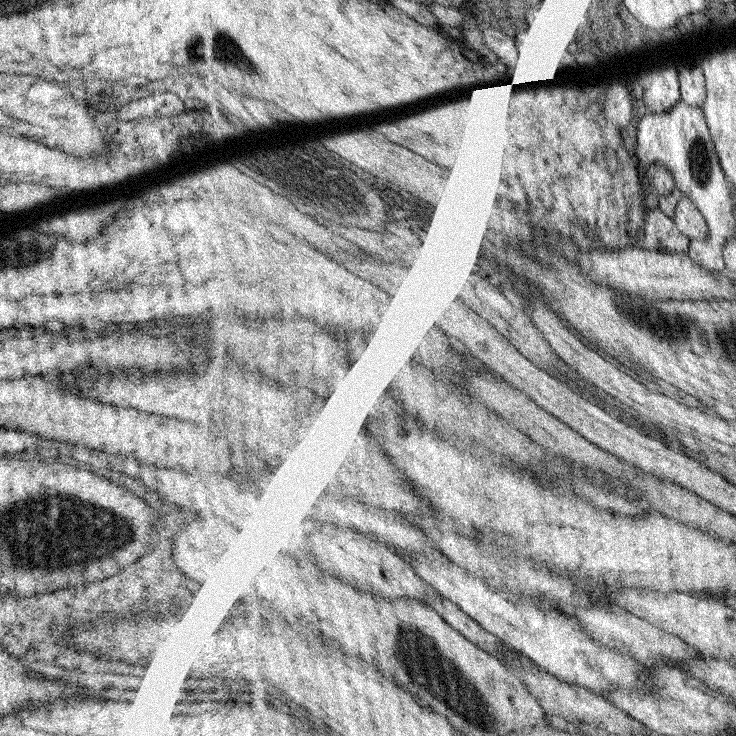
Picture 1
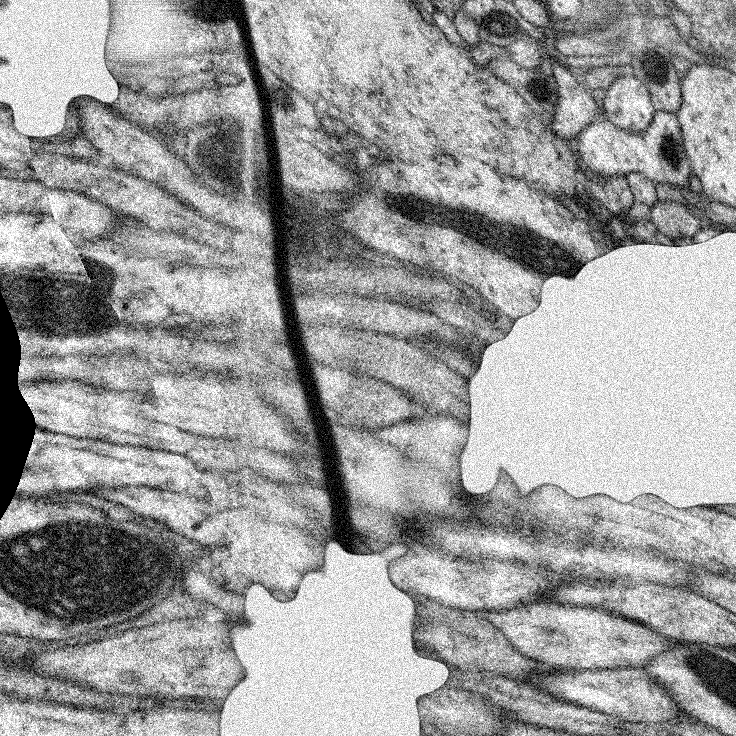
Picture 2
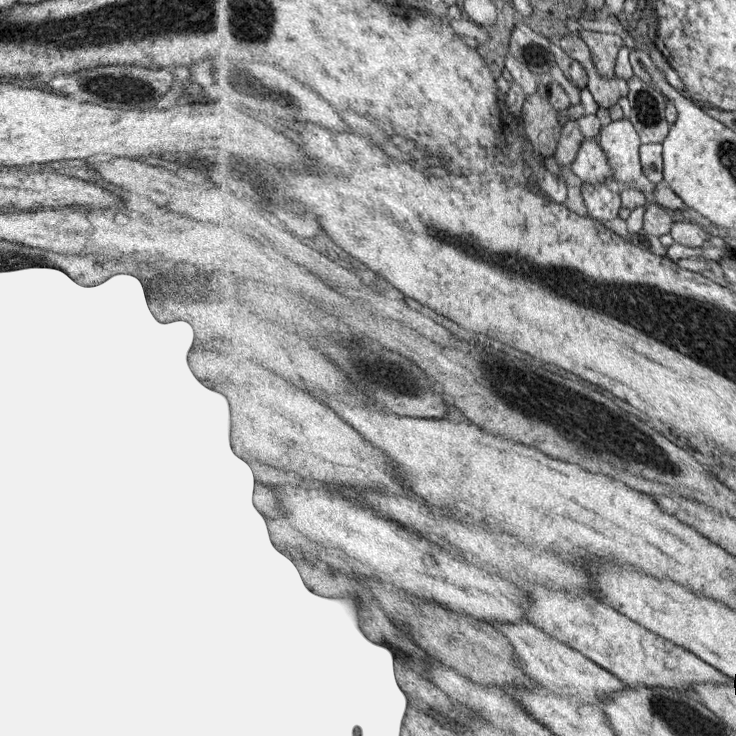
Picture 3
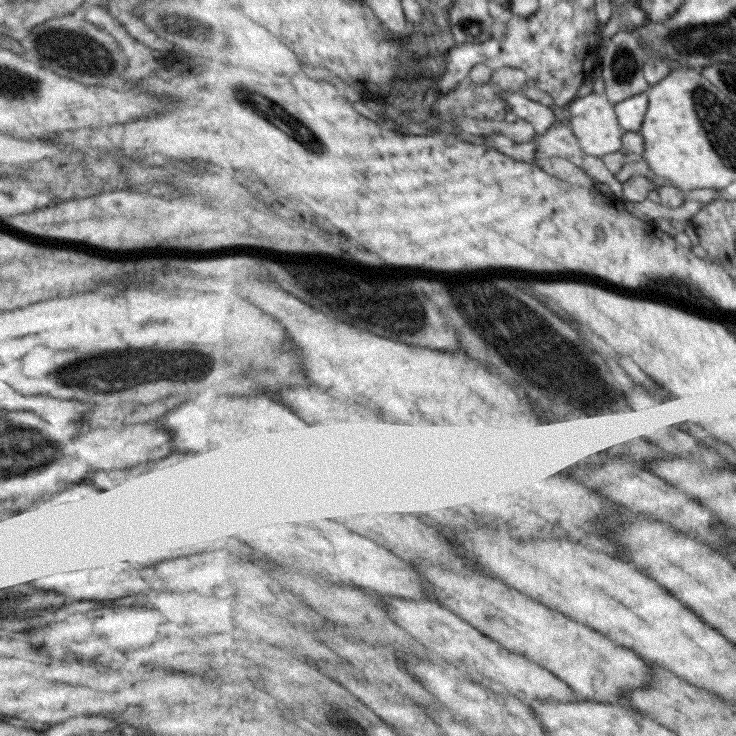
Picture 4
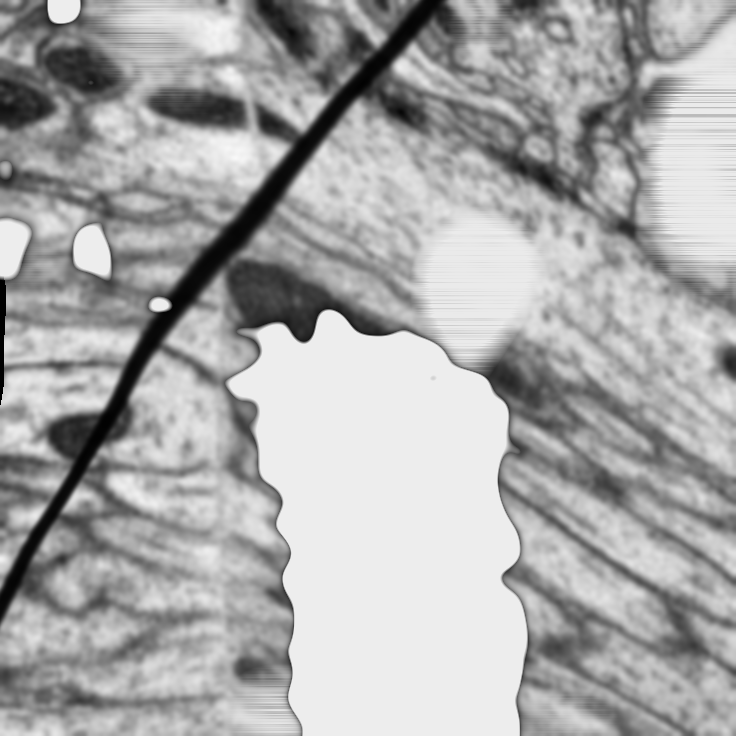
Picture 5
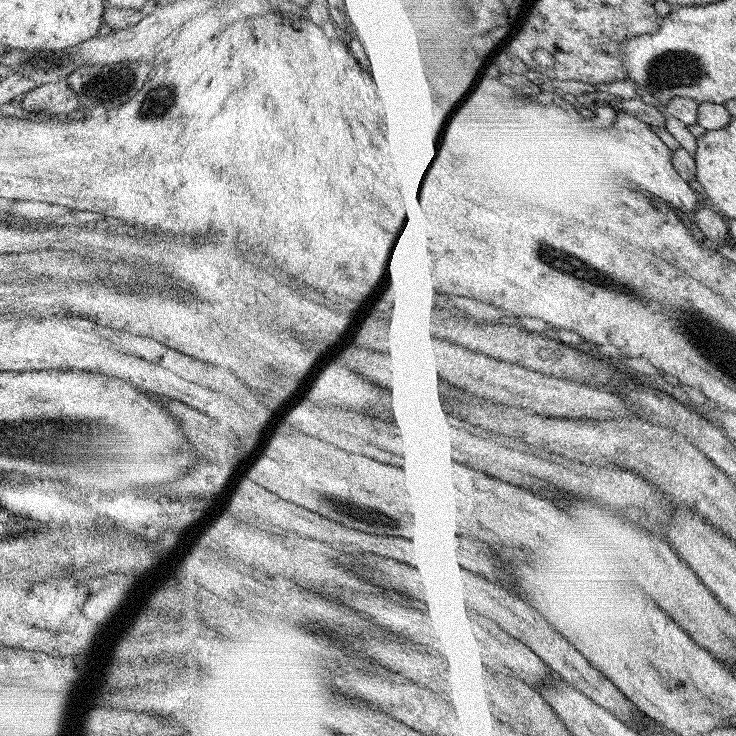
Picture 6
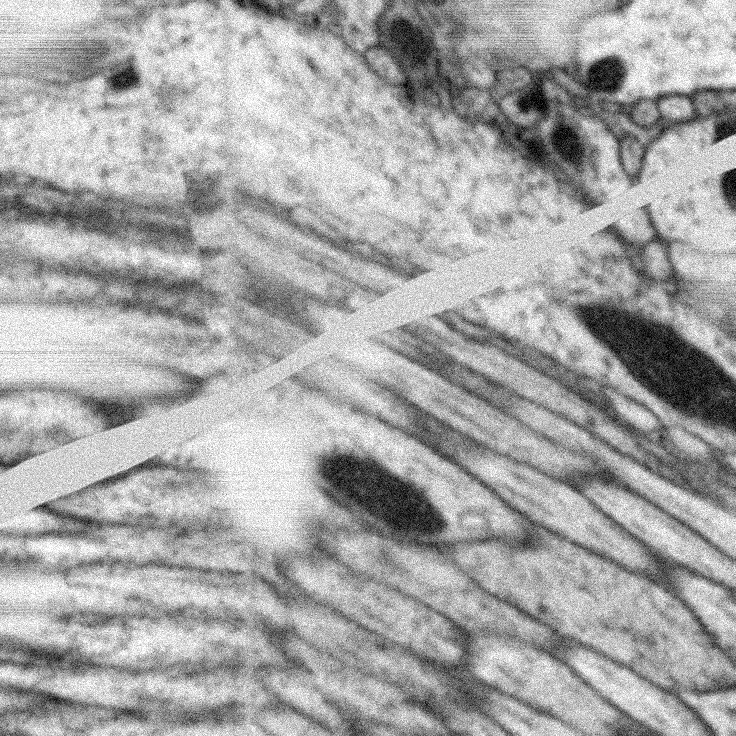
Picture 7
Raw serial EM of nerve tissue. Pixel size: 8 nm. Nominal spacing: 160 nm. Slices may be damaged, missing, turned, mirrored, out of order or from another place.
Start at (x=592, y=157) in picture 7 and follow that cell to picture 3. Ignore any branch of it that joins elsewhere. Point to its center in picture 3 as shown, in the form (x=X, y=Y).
(x=623, y=144)

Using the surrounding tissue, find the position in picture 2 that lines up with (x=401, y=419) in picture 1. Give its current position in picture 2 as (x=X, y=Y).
(x=349, y=429)

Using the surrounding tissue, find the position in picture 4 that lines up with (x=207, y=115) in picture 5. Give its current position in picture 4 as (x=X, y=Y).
(x=173, y=91)

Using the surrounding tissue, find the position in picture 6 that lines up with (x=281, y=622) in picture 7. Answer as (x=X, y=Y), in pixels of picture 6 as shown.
(x=220, y=586)

